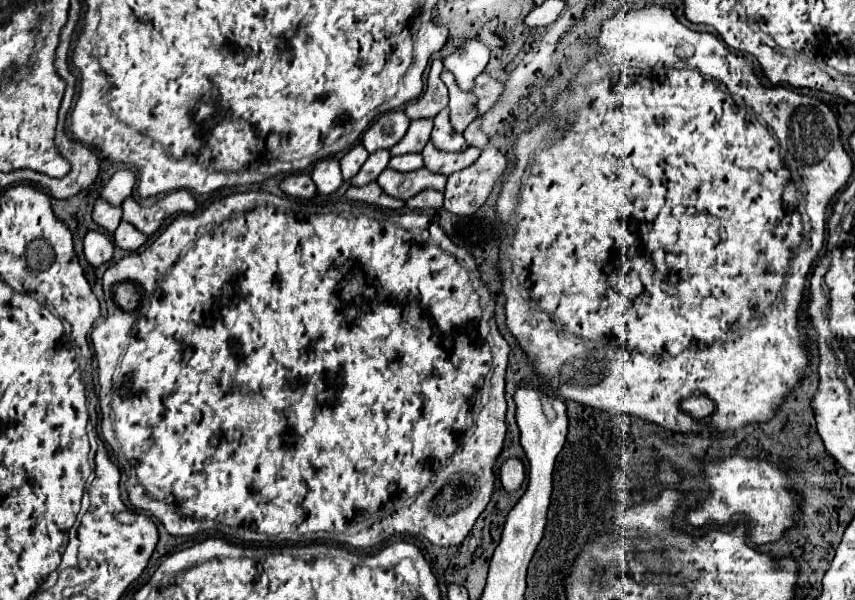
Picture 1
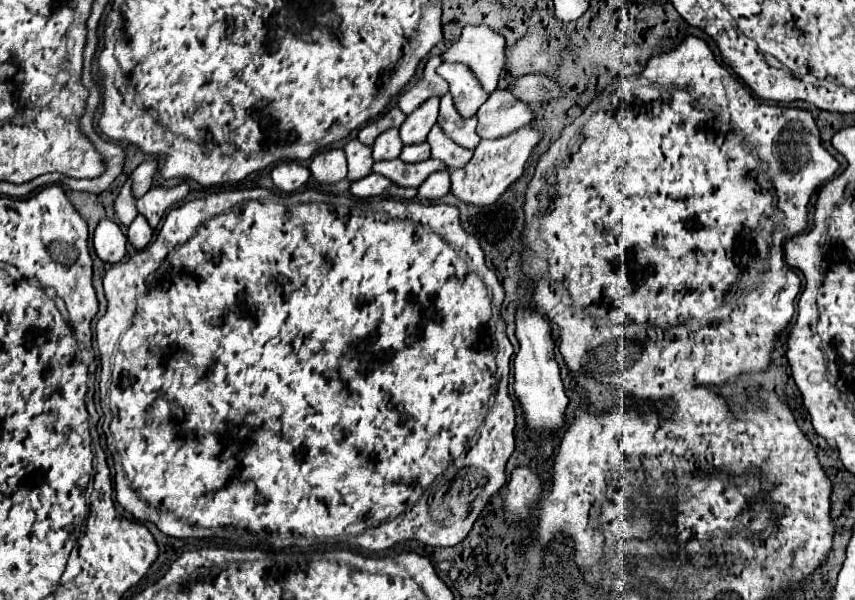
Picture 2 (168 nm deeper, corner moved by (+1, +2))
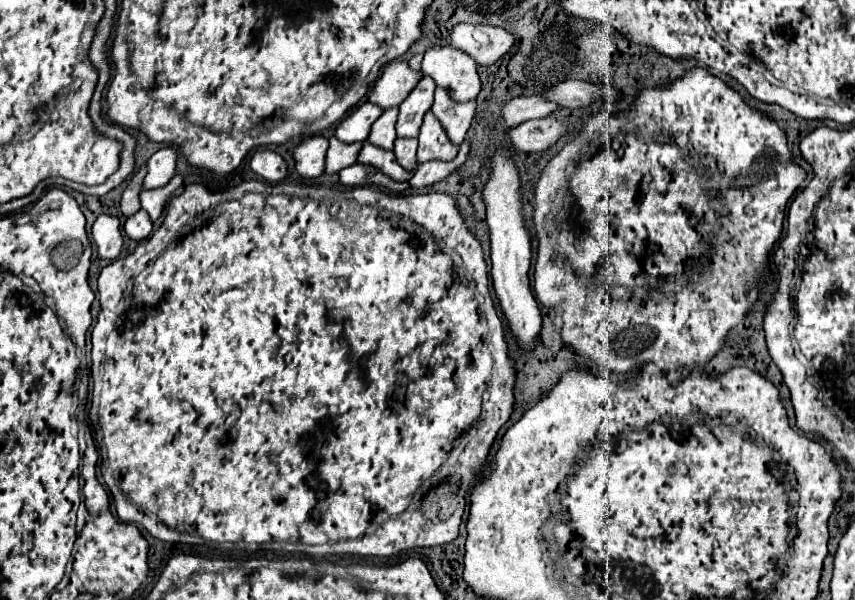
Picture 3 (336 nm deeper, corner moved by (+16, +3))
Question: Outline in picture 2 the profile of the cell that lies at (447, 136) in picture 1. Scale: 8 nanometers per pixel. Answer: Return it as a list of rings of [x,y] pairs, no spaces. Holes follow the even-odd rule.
[[[443,96],[441,98],[441,108],[439,108],[439,122],[441,130],[459,146],[463,148],[477,148],[477,144],[481,142],[481,138],[477,136],[475,132],[475,126],[477,126],[477,120],[475,118],[459,118],[455,106],[453,106],[453,100],[451,96]]]

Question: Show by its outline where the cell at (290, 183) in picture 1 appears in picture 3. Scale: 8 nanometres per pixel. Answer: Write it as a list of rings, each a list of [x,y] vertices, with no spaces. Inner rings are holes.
[[[260,149],[252,155],[250,159],[250,167],[254,173],[258,173],[262,179],[270,181],[270,183],[278,183],[286,177],[286,163],[284,159],[268,149]]]

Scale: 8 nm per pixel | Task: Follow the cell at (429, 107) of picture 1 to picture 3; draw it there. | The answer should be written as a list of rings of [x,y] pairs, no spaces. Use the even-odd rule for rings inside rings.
[[[394,61],[386,65],[380,79],[374,83],[368,101],[382,109],[398,107],[408,97],[408,93],[416,87],[416,81],[420,81],[420,77],[422,73],[408,69],[408,63]]]

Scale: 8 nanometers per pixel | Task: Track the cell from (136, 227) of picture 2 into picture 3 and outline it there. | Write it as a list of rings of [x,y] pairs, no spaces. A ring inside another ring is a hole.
[[[142,209],[142,211],[138,211],[136,215],[128,217],[128,221],[124,223],[124,231],[126,231],[126,235],[128,235],[130,239],[142,241],[142,239],[146,239],[146,237],[152,233],[152,225],[154,225],[154,223],[152,223],[150,215],[144,213],[144,209]]]

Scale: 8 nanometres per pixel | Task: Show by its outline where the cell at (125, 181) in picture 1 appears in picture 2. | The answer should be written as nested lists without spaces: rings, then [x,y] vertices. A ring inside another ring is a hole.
[[[155,160],[143,162],[141,166],[137,166],[137,168],[133,170],[133,174],[131,174],[129,178],[131,178],[131,182],[133,182],[131,190],[133,190],[133,196],[135,196],[135,198],[143,196],[143,194],[151,188],[155,174],[157,174],[157,162],[155,162]]]

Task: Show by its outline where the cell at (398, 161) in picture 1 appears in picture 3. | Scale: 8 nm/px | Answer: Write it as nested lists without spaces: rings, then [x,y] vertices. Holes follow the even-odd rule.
[[[396,139],[394,153],[396,153],[398,163],[406,171],[416,169],[416,165],[418,165],[418,161],[416,161],[416,149],[418,149],[418,139]]]

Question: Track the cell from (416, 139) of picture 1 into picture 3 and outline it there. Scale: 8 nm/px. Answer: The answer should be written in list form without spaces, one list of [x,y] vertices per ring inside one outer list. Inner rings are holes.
[[[424,75],[406,101],[400,105],[400,115],[396,123],[398,137],[418,137],[418,129],[422,125],[424,113],[432,107],[436,83],[432,77]]]

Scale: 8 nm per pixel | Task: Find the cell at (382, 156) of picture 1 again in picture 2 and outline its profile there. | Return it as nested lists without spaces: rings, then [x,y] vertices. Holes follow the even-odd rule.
[[[387,130],[383,132],[375,144],[373,144],[373,160],[395,160],[401,154],[401,140],[399,140],[399,130]]]

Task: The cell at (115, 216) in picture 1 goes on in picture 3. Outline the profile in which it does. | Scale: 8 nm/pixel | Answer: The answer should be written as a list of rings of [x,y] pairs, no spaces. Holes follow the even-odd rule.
[[[146,167],[136,169],[136,173],[132,175],[132,181],[130,181],[130,185],[128,185],[128,189],[126,189],[124,195],[122,195],[120,209],[122,209],[122,213],[124,213],[126,217],[130,217],[130,215],[134,215],[134,213],[138,213],[138,211],[142,209],[142,205],[140,205],[140,191],[142,191],[142,181],[144,181],[146,173],[148,173]]]

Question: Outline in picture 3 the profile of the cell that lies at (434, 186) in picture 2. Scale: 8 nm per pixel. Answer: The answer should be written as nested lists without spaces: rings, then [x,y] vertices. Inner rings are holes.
[[[456,159],[454,161],[426,161],[426,163],[420,163],[414,177],[410,179],[410,185],[420,189],[420,187],[428,187],[432,183],[438,183],[442,181],[444,177],[448,177],[454,169],[456,169]]]

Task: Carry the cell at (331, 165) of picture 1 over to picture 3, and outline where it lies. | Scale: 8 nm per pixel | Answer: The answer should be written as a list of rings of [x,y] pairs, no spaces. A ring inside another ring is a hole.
[[[310,135],[304,137],[294,147],[294,163],[296,171],[306,177],[320,177],[324,173],[324,161],[326,161],[326,149],[328,149],[328,137],[326,135]]]

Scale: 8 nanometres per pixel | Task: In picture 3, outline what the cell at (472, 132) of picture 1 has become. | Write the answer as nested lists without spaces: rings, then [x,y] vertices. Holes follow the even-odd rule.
[[[516,97],[504,105],[504,125],[516,127],[530,119],[540,119],[556,113],[560,109],[558,103],[544,97]]]

